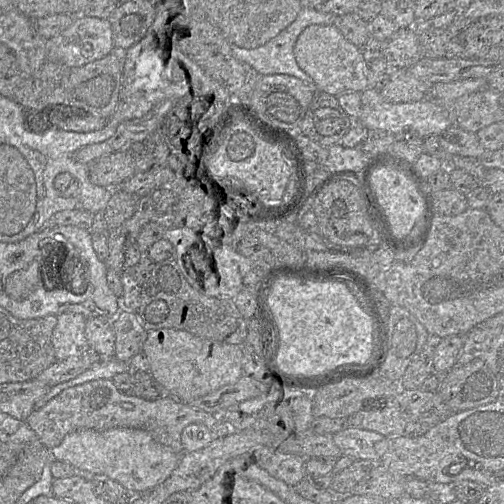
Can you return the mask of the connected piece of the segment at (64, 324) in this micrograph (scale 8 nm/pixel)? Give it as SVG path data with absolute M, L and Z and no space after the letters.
M75 312L57 315L57 323L52 333L57 361L91 352L85 335L86 319L82 314Z

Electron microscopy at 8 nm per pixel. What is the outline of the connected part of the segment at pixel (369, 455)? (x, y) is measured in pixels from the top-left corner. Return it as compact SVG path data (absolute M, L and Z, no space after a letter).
M347 427L333 434L332 437L342 455L350 456L354 460L370 460L374 463L378 463L375 443L385 438L377 432L353 427Z

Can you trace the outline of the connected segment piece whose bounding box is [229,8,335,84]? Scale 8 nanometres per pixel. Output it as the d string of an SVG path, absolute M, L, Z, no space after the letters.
M301 8L296 19L276 37L262 46L253 49L240 48L230 44L232 56L238 61L249 65L259 76L264 75L288 75L295 77L305 84L312 84L311 78L299 68L294 57L294 46L302 31L310 25L333 24L334 15L322 12L316 8Z

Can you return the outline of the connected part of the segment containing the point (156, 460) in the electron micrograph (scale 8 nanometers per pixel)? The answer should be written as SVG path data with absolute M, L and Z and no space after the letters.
M126 427L71 432L58 446L51 449L51 454L53 461L63 461L74 468L106 475L131 494L150 491L162 483L177 467L180 457L170 448L155 441L147 431Z

